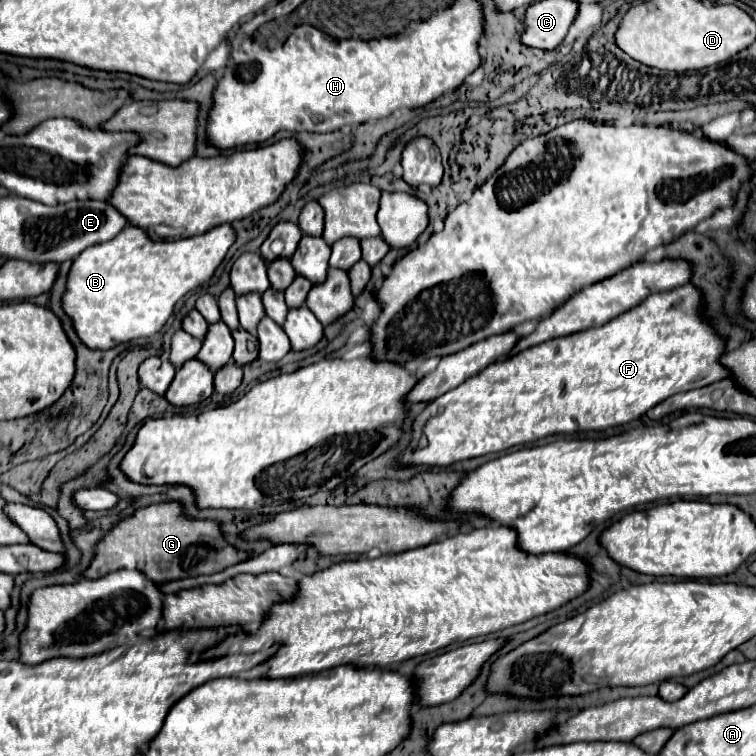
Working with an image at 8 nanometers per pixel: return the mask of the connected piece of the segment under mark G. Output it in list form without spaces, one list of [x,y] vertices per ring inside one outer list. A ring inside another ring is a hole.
[[[160,503],[138,509],[134,515],[118,521],[96,545],[94,559],[82,573],[84,579],[98,579],[118,569],[140,569],[150,581],[166,583],[174,579],[212,575],[244,561],[246,555],[230,547],[218,523],[190,521],[182,515],[178,503]],[[164,565],[164,567],[158,567]]]

